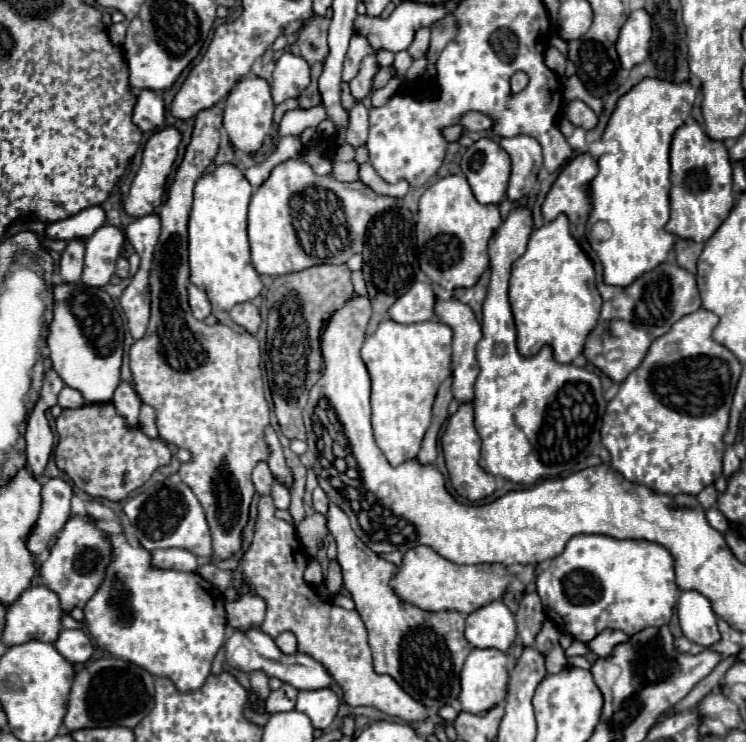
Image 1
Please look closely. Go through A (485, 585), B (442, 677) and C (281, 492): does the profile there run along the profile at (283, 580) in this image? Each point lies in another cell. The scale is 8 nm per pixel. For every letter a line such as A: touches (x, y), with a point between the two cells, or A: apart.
A: apart
B: touches (386, 673)
C: touches (273, 502)

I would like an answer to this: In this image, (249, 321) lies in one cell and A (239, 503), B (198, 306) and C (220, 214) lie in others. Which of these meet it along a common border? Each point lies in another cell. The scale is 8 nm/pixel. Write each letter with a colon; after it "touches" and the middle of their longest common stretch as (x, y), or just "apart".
A: touches (248, 332)
B: apart
C: touches (240, 303)

